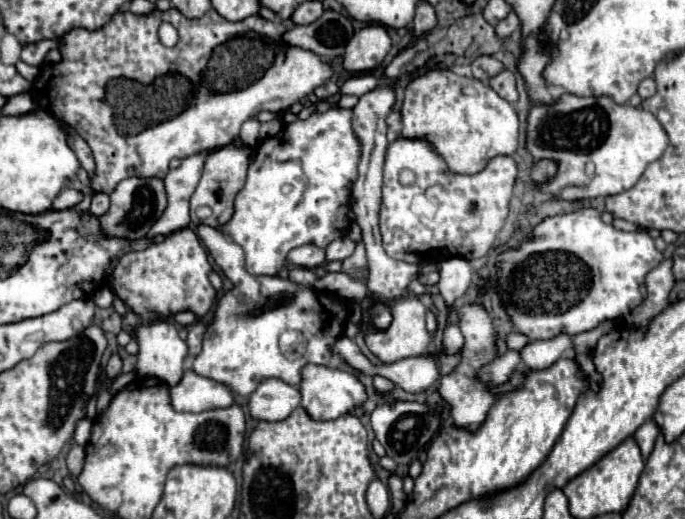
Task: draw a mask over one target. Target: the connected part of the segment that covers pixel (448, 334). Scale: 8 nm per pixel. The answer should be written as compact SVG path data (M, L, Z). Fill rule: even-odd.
M448 322L444 328L444 336L442 336L442 354L446 354L446 356L458 354L462 350L462 346L464 346L464 336L462 336L458 324Z

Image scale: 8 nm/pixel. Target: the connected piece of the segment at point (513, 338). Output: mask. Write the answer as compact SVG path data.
M514 332L514 334L510 334L508 336L508 348L510 350L522 350L526 344L530 344L532 340L528 338L528 336L524 336L524 334L520 334L520 332Z

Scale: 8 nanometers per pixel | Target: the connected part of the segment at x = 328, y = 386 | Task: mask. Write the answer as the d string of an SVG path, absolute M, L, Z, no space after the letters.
M308 364L302 368L300 392L302 392L302 408L308 410L314 420L334 420L334 418L348 414L354 408L362 406L368 398L366 388L358 380L358 376L354 376L352 372L344 372L344 370L336 370L336 368L328 368L328 366L318 366L318 364Z

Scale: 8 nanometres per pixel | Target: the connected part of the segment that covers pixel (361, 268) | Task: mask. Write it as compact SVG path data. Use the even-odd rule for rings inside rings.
M356 242L354 254L348 256L342 262L342 272L346 272L354 280L364 280L366 278L366 252L364 252L362 242Z

